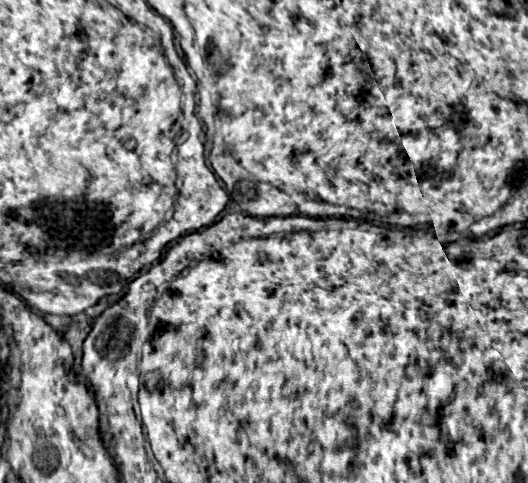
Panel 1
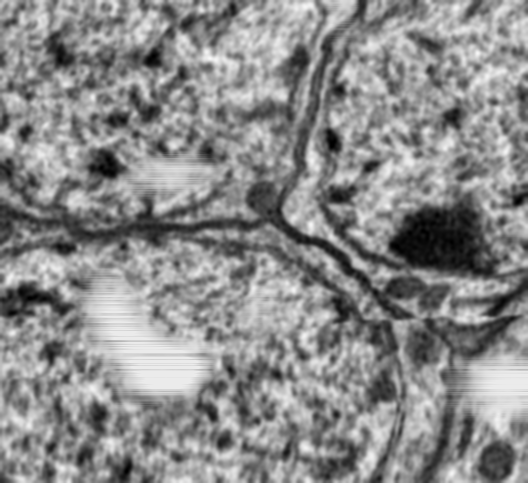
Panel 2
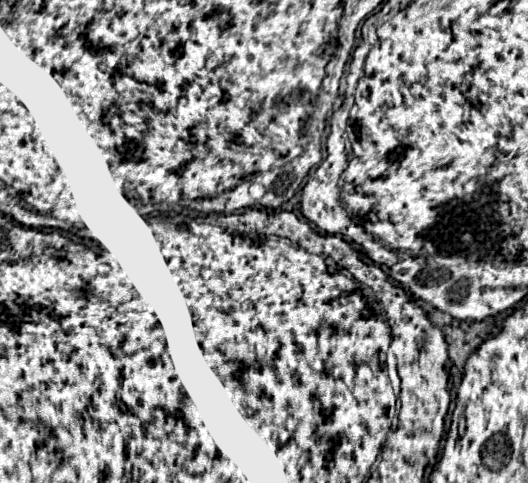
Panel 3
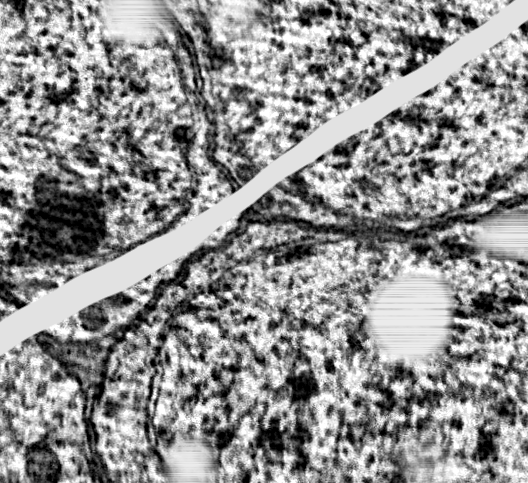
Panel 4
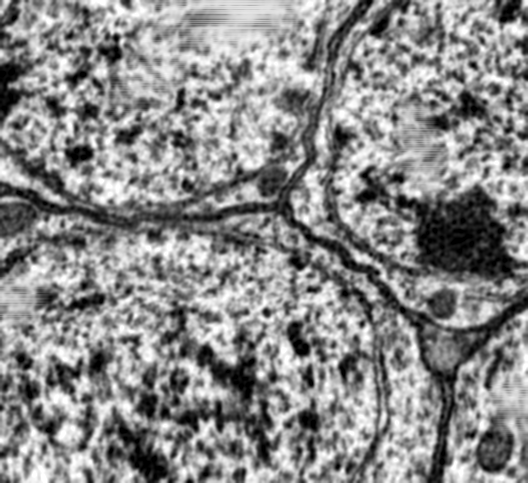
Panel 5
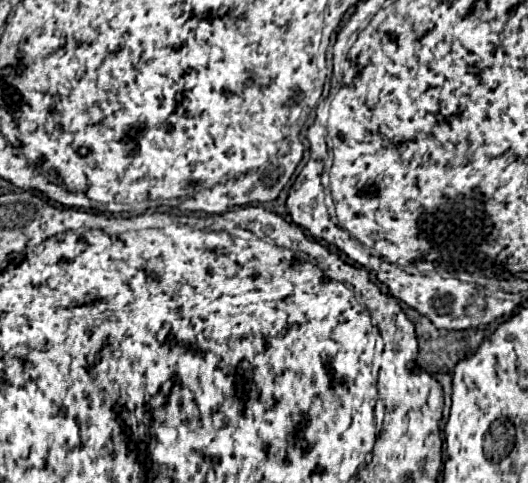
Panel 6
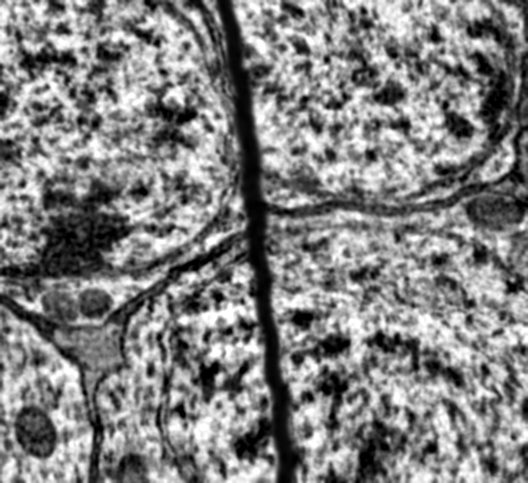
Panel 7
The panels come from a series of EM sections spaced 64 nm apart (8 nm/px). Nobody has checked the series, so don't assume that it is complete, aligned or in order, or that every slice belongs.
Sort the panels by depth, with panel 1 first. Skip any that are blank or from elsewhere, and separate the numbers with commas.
1, 2, 3, 4, 5, 6, 7

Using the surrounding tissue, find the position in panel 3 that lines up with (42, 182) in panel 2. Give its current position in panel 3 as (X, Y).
(38, 193)

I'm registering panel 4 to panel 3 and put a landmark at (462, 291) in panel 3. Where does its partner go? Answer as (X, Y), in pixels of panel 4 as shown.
(87, 314)

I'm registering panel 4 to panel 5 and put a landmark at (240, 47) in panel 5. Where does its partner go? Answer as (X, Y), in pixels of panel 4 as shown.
(283, 41)

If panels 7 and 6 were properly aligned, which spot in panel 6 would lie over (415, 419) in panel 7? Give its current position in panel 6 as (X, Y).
(96, 418)

